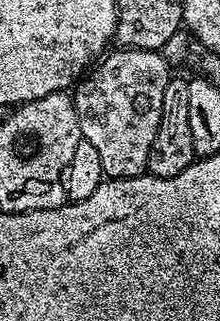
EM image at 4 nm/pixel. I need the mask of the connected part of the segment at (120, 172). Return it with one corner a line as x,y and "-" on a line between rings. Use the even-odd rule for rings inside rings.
123,47
117,51
103,55
77,81
72,95
80,118
82,139
92,142
100,154
103,177
123,180
146,172
148,150
152,150
152,142
160,126
164,86
168,86
172,72
161,51

